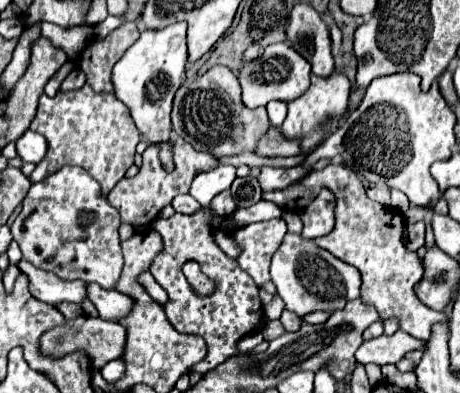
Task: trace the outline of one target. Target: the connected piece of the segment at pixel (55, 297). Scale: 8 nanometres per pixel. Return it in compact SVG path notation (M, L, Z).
M26 260L18 264L22 272L30 278L30 292L42 302L48 304L60 304L60 302L72 302L82 306L82 300L88 298L86 294L86 282L82 280L60 280L58 276L52 276L52 272L44 272L40 268L34 268Z

